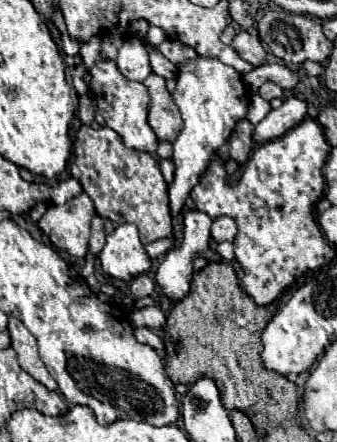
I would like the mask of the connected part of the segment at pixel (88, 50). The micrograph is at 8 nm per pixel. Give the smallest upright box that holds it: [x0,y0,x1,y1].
[79,35,101,79]

